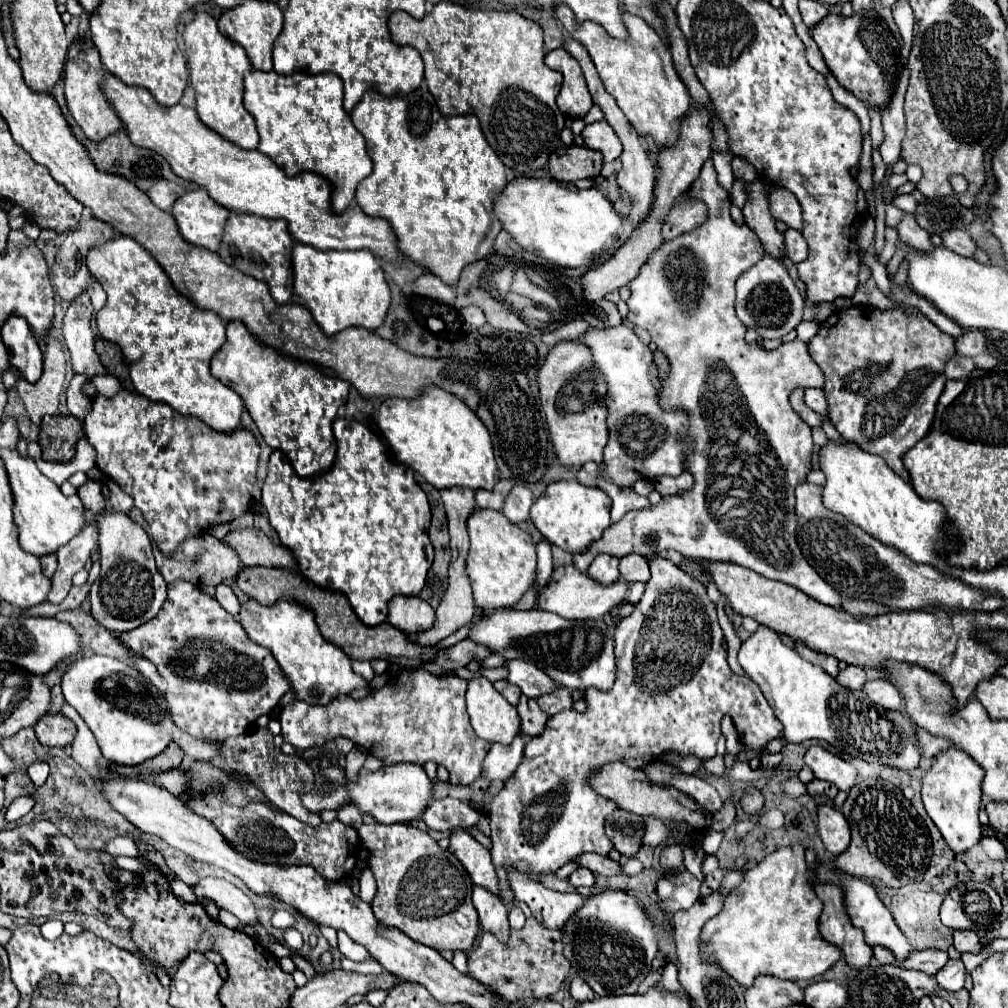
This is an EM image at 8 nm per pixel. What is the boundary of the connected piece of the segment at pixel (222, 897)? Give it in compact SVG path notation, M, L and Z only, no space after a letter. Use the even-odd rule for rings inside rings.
M203 878L193 886L197 898L213 900L221 910L235 914L243 924L255 924L257 914L253 902L231 882L221 878Z

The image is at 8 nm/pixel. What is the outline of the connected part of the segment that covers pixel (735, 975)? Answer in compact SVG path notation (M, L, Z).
M793 844L779 848L753 868L747 868L743 874L743 882L735 886L725 904L723 910L713 916L701 932L701 958L707 964L715 964L719 970L723 970L727 976L731 976L741 988L751 988L753 980L761 974L785 978L785 980L811 980L825 970L829 970L839 958L841 952L833 944L827 944L817 930L817 920L821 914L819 898L813 892L813 886L809 882L805 864L805 846Z

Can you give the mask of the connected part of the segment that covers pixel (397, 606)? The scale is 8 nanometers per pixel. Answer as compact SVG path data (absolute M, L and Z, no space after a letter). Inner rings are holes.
M395 596L389 602L387 622L403 632L417 634L433 626L435 610L419 596Z

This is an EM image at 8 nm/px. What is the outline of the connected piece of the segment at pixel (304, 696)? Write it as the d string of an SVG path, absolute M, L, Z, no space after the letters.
M249 600L241 604L239 622L253 642L273 652L297 700L323 706L339 694L351 694L355 688L367 688L367 682L353 672L351 658L339 646L321 636L315 618L307 612L307 608L297 606L291 600L277 600L273 606L259 606L255 600Z

